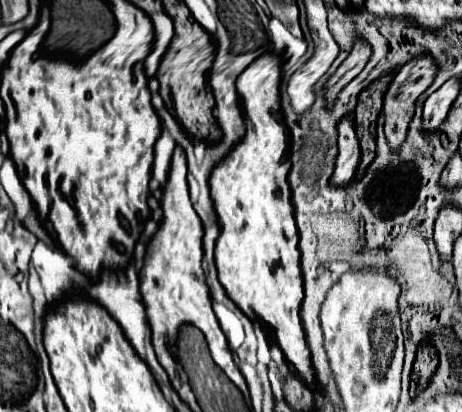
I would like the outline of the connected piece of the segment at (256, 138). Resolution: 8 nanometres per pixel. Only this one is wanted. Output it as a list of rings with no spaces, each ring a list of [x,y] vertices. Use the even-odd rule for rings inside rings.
[[[268,50],[262,54],[262,58],[258,56],[236,80],[236,90],[238,90],[238,96],[242,100],[242,110],[244,110],[244,124],[246,124],[246,134],[244,138],[232,146],[232,150],[214,166],[212,174],[210,174],[210,198],[214,202],[214,210],[216,210],[216,216],[218,216],[218,224],[220,224],[220,236],[216,240],[216,250],[214,250],[214,258],[216,258],[216,268],[218,268],[218,280],[220,284],[224,286],[224,290],[230,294],[230,298],[240,306],[242,312],[246,312],[246,316],[250,316],[252,320],[258,318],[262,320],[268,328],[272,328],[272,336],[276,338],[280,350],[284,352],[286,360],[290,364],[294,364],[294,368],[298,370],[298,374],[304,378],[304,382],[310,386],[310,378],[314,378],[314,370],[310,370],[310,350],[306,346],[306,340],[304,340],[304,330],[302,330],[302,320],[300,320],[300,304],[302,304],[302,298],[304,298],[304,290],[302,290],[302,272],[300,272],[300,254],[298,254],[298,228],[296,228],[296,222],[294,222],[294,208],[290,206],[290,188],[288,188],[288,172],[290,172],[290,162],[286,162],[288,158],[288,132],[286,132],[286,126],[282,124],[282,118],[280,118],[280,96],[278,96],[278,86],[280,86],[280,70],[282,70],[282,56],[276,54],[274,50]],[[276,188],[282,190],[282,196],[276,198],[274,192]]]

